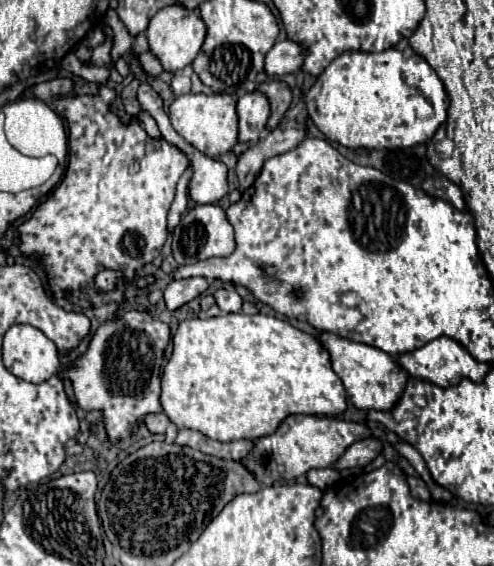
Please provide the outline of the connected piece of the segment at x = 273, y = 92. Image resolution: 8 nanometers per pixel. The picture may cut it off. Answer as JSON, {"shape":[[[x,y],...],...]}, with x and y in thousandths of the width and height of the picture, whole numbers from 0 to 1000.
{"shape":[[[536,143],[520,154],[520,161],[528,161],[540,175],[545,175],[545,186],[549,186],[549,203],[545,203],[545,217],[540,224],[553,228],[565,221],[573,200],[585,193],[585,182],[589,182],[589,157],[581,147],[573,143]]]}

